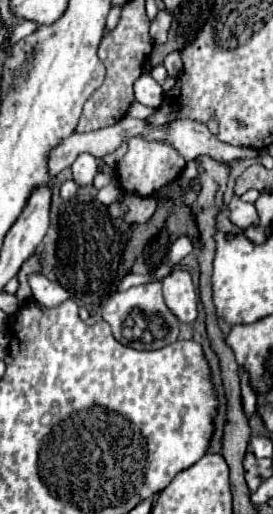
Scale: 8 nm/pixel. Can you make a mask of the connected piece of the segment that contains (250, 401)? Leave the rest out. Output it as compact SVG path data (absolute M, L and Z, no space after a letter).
M240 374L240 386L242 386L242 402L244 402L246 416L254 416L256 414L256 394L250 390L246 382L246 374Z

